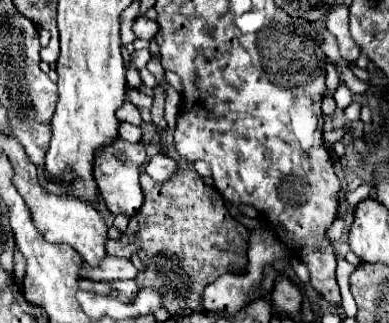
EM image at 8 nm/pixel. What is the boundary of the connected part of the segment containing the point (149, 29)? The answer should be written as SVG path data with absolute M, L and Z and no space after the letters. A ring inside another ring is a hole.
M139 16L135 18L133 22L133 32L137 38L143 38L143 40L153 40L159 32L159 24L156 20L151 20L147 16Z

